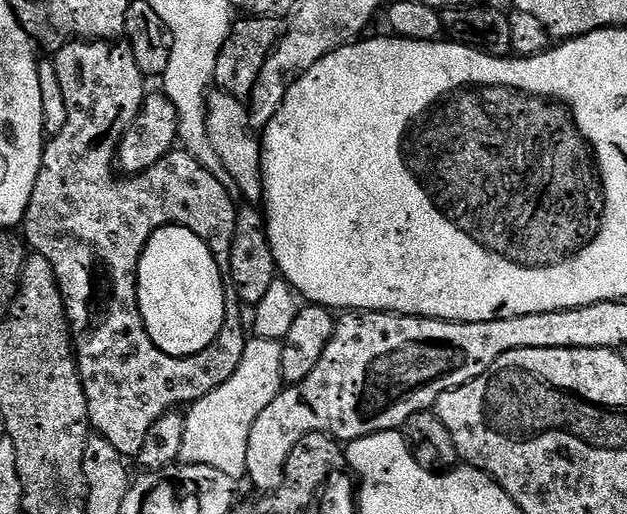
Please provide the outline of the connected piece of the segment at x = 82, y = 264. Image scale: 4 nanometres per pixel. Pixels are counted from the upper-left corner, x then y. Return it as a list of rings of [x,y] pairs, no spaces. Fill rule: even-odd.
[[[73,40],[70,44],[66,44],[66,46],[54,53],[53,59],[55,69],[57,70],[57,79],[61,81],[61,91],[65,93],[67,117],[65,118],[63,129],[46,141],[41,170],[37,174],[37,182],[33,186],[33,194],[29,198],[27,216],[21,225],[21,232],[25,237],[26,243],[29,245],[30,251],[49,258],[49,266],[53,266],[53,274],[57,274],[61,298],[65,302],[65,310],[67,311],[67,321],[71,323],[71,335],[75,345],[75,358],[79,362],[79,376],[83,380],[83,389],[85,390],[85,398],[87,399],[85,416],[89,421],[90,427],[98,435],[104,436],[109,442],[113,442],[113,446],[123,457],[135,458],[138,457],[139,452],[145,446],[145,434],[149,434],[149,430],[153,426],[153,422],[157,422],[157,418],[161,418],[169,411],[178,409],[180,407],[178,404],[183,404],[182,406],[194,404],[195,401],[205,398],[205,394],[209,394],[214,388],[221,386],[221,382],[229,382],[229,378],[233,378],[237,366],[241,366],[241,358],[245,354],[245,346],[249,339],[249,333],[241,326],[240,315],[243,299],[237,294],[237,286],[233,286],[230,282],[227,282],[223,285],[225,310],[227,313],[225,314],[223,329],[219,331],[214,342],[205,350],[201,350],[192,356],[170,356],[169,354],[165,354],[153,342],[153,338],[149,338],[149,334],[145,330],[145,322],[139,313],[139,259],[149,242],[149,238],[157,230],[161,230],[170,224],[188,228],[189,230],[193,230],[193,234],[202,236],[205,246],[209,246],[209,250],[213,253],[226,254],[231,252],[233,250],[235,223],[237,222],[236,197],[233,195],[232,189],[226,188],[221,182],[217,182],[217,178],[213,178],[213,174],[209,174],[209,170],[205,170],[205,166],[201,166],[201,162],[197,162],[197,158],[193,158],[188,152],[182,150],[173,150],[168,156],[161,158],[161,162],[157,162],[157,166],[149,166],[149,170],[138,172],[136,176],[117,174],[119,144],[123,140],[125,130],[129,130],[133,118],[141,110],[145,95],[145,89],[143,89],[145,77],[133,58],[133,50],[130,43],[112,42],[110,40]]]

